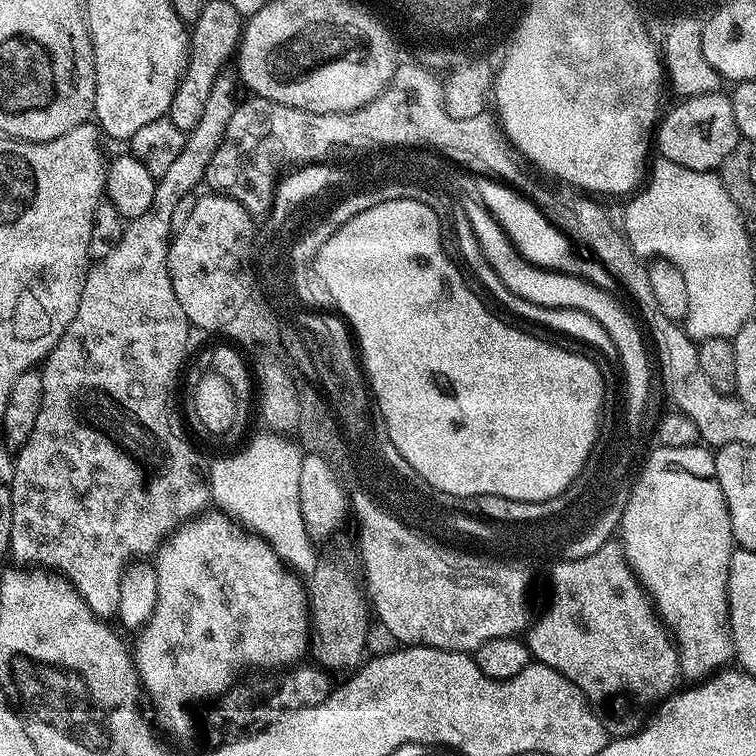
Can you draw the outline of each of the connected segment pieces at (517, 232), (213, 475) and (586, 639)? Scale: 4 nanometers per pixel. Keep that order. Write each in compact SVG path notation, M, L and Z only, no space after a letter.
M480 178L474 192L478 199L492 211L493 218L500 223L504 233L512 239L515 248L537 268L547 268L549 272L566 272L572 276L578 276L598 286L603 292L617 291L616 279L608 273L607 267L599 259L587 260L586 257L579 256L572 249L573 241L559 228L555 228L544 217L540 208L533 204L523 192L496 178Z
M265 434L256 436L241 452L233 456L224 456L210 464L210 487L212 489L212 500L215 507L231 518L236 524L243 526L249 533L255 534L265 544L276 552L277 556L289 569L297 568L304 574L311 574L315 570L318 555L312 544L313 537L308 535L302 510L300 509L300 491L298 490L298 474L300 473L300 462L302 452L299 447L292 447L281 435Z
M611 538L604 545L598 546L593 553L586 554L585 557L578 557L577 560L557 559L552 566L552 601L549 602L548 609L541 614L540 620L535 621L533 619L530 627L527 629L526 643L528 650L539 663L558 670L558 674L562 674L570 682L574 682L574 686L580 688L581 692L588 699L588 703L598 713L600 721L604 723L604 728L608 731L609 737L623 738L641 727L640 708L646 707L647 704L653 703L652 705L655 705L657 702L673 695L674 689L677 687L677 685L675 686L676 679L681 679L682 676L680 670L680 649L675 639L670 635L669 629L658 619L654 600L646 591L645 586L640 583L640 577L632 571L632 566L624 553L624 545L619 539Z

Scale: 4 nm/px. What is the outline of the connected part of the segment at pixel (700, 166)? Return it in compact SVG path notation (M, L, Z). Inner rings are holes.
M718 91L690 96L679 103L677 108L663 113L655 129L654 144L656 140L659 155L670 162L678 162L678 166L686 166L686 170L716 172L742 139L734 122L731 99L723 91Z

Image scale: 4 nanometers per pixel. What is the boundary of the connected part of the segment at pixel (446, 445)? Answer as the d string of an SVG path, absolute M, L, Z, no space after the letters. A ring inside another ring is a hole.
M412 200L386 201L362 210L358 218L350 218L342 226L337 240L325 248L318 258L318 278L326 282L325 291L334 298L335 311L350 325L358 341L358 352L362 357L362 368L374 397L375 407L381 414L388 431L390 442L402 456L434 488L445 491L455 498L482 494L494 494L511 500L540 503L543 500L560 496L567 490L582 470L600 433L601 416L604 413L606 380L600 368L591 360L593 357L579 356L568 348L547 344L504 320L499 320L464 281L465 273L456 269L456 264L442 246L438 218L430 206Z

